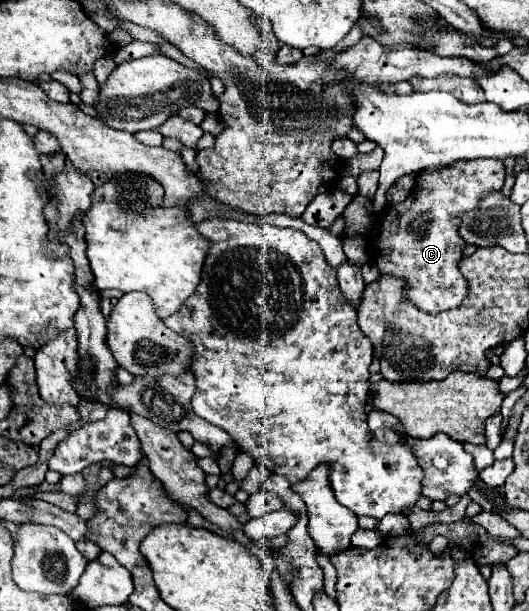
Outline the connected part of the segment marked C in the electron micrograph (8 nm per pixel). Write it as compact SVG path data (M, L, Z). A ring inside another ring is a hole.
M465 160L451 168L417 176L417 186L409 198L397 206L387 206L375 220L367 246L381 274L401 276L409 282L409 300L423 312L445 312L457 308L465 298L467 284L457 264L465 242L457 232L457 220L477 208L487 192L501 190L505 166L501 160Z

